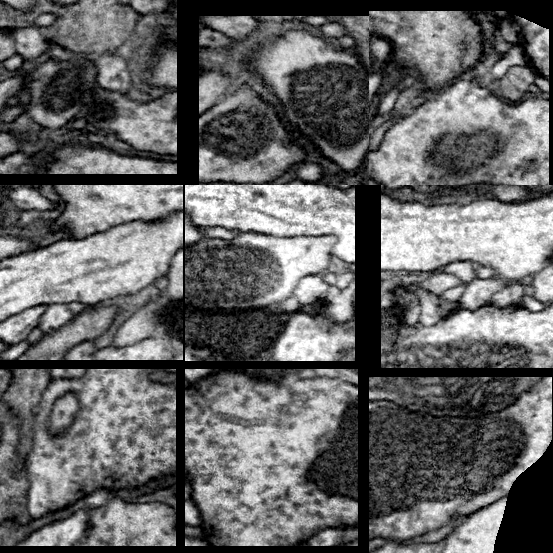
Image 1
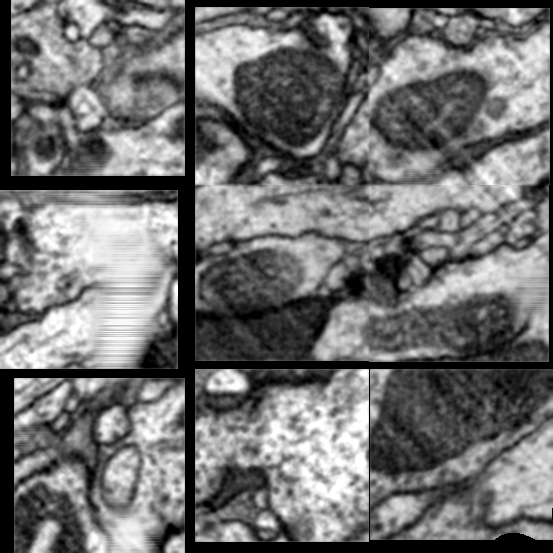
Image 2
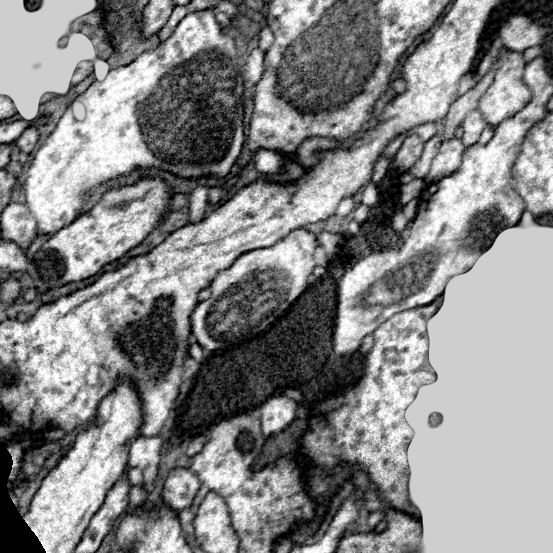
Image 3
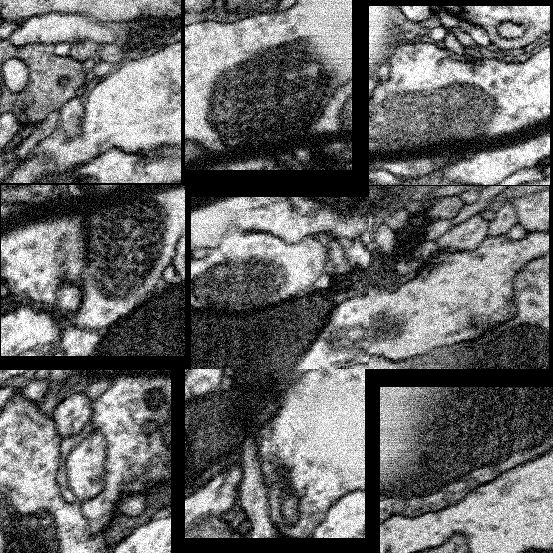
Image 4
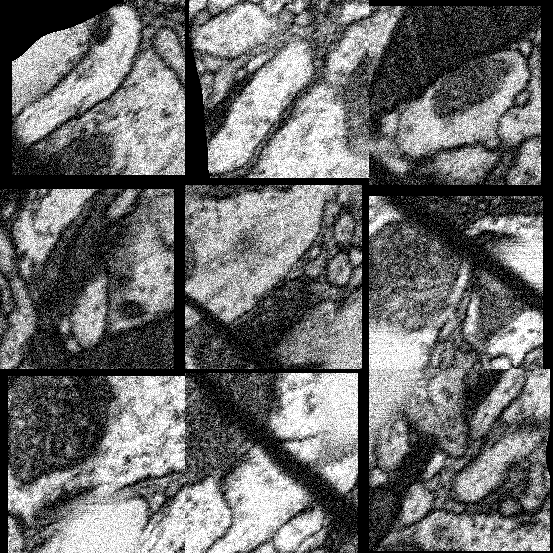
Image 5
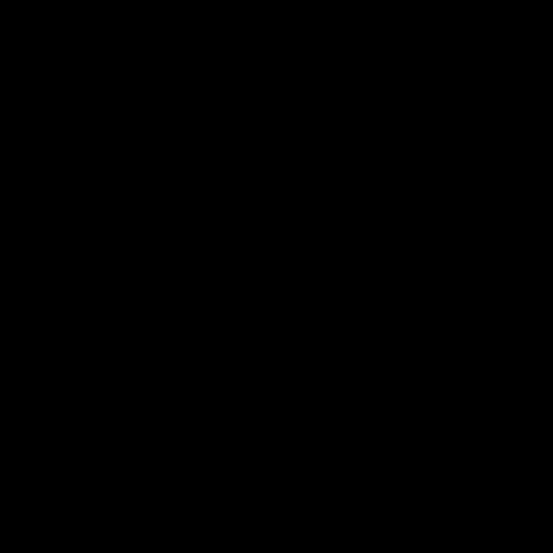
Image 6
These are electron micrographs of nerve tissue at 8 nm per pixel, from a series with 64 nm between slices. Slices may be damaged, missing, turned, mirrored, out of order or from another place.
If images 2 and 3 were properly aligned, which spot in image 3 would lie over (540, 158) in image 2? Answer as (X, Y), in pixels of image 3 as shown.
(455, 41)

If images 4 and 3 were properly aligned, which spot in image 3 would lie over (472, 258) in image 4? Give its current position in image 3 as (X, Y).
(456, 179)

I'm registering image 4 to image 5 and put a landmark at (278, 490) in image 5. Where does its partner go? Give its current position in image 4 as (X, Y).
(464, 283)

